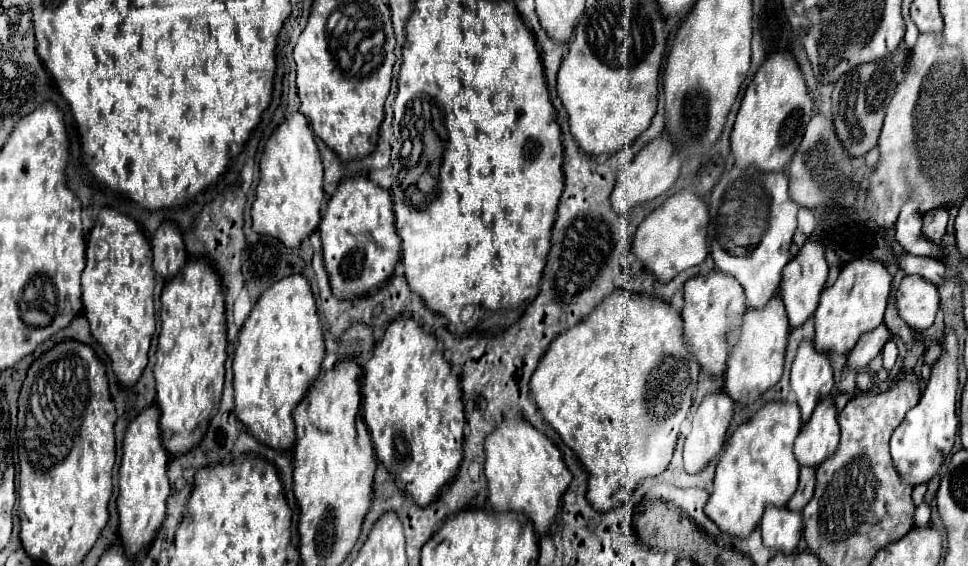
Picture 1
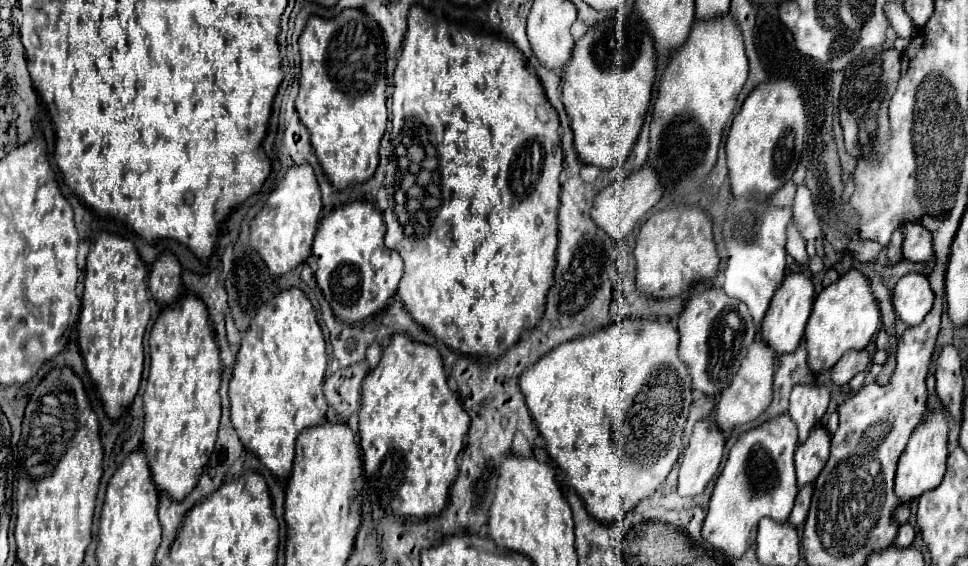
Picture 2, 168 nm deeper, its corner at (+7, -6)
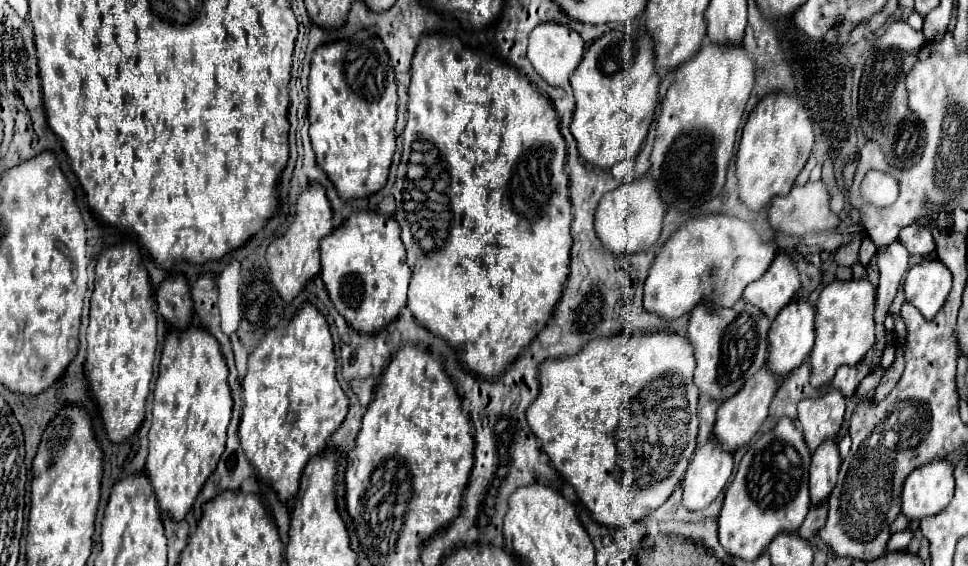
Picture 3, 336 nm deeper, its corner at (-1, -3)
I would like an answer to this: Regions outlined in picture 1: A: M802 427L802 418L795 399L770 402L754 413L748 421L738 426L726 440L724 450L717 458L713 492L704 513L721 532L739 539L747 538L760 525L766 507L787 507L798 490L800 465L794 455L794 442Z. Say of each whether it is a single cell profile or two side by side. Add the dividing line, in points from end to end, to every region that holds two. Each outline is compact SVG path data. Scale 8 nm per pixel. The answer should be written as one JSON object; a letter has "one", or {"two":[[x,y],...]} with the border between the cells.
{"A":"one"}

